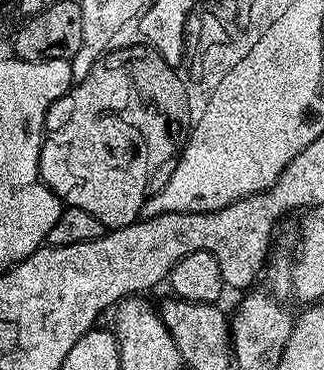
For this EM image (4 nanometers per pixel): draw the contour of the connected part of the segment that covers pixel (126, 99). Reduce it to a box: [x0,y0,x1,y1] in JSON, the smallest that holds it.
[40,51,184,231]

